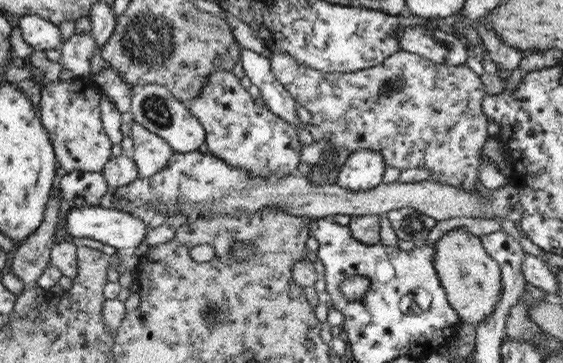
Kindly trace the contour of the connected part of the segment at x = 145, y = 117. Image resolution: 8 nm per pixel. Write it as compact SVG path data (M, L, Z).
M142 84L136 87L133 95L131 95L128 111L132 113L132 119L138 125L142 125L146 131L150 131L150 133L162 138L175 153L186 154L197 151L198 147L205 141L205 131L200 122L189 113L189 110L182 105L176 95L165 86Z

